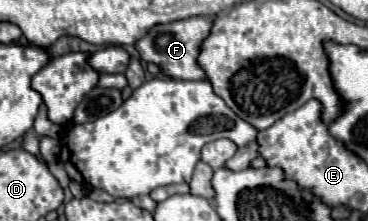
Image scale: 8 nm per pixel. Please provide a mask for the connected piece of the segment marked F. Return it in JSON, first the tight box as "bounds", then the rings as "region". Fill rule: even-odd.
{"bounds":[135,18,213,80],"region":[[[185,18],[179,22],[169,22],[163,26],[153,26],[147,36],[143,36],[135,46],[145,62],[153,62],[161,68],[161,72],[169,78],[179,80],[207,80],[203,70],[199,70],[197,56],[199,46],[203,44],[203,38],[211,32],[213,18]]]}

